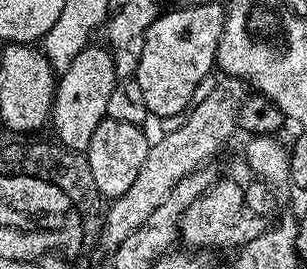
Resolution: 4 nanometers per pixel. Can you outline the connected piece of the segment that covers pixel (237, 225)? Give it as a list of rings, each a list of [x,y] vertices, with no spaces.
[[[218,177],[216,181],[214,181],[213,185],[209,187],[209,190],[207,192],[203,192],[203,196],[199,196],[199,200],[195,200],[195,204],[191,204],[185,209],[185,213],[181,215],[181,221],[179,223],[179,238],[182,243],[185,241],[186,244],[189,245],[186,247],[192,248],[197,252],[209,252],[209,249],[211,249],[212,246],[233,246],[232,248],[240,248],[248,244],[251,240],[258,238],[258,236],[260,236],[263,231],[267,229],[266,223],[261,222],[264,221],[262,221],[260,217],[250,214],[249,211],[245,209],[245,186],[242,185],[242,183],[237,183],[233,178]]]

